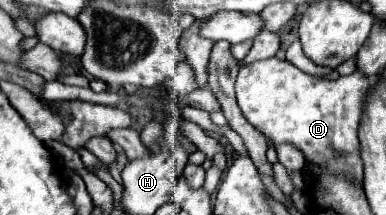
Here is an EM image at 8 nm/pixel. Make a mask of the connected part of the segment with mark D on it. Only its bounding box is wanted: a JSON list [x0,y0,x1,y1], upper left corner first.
[236,58,370,182]

